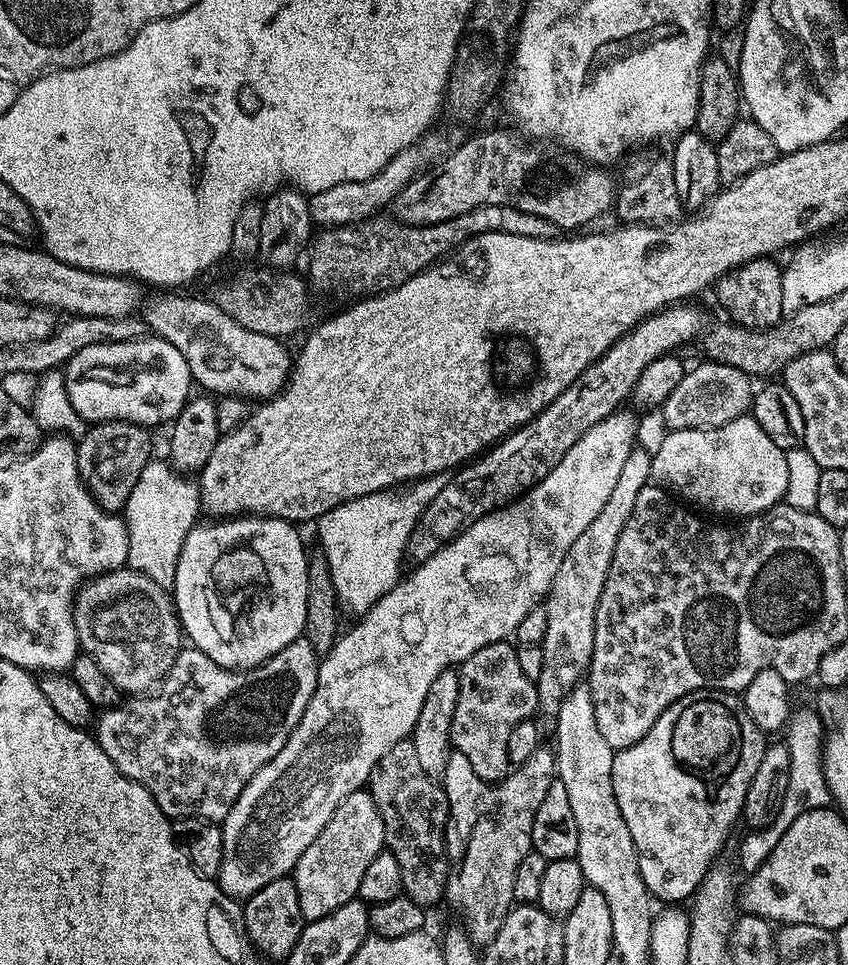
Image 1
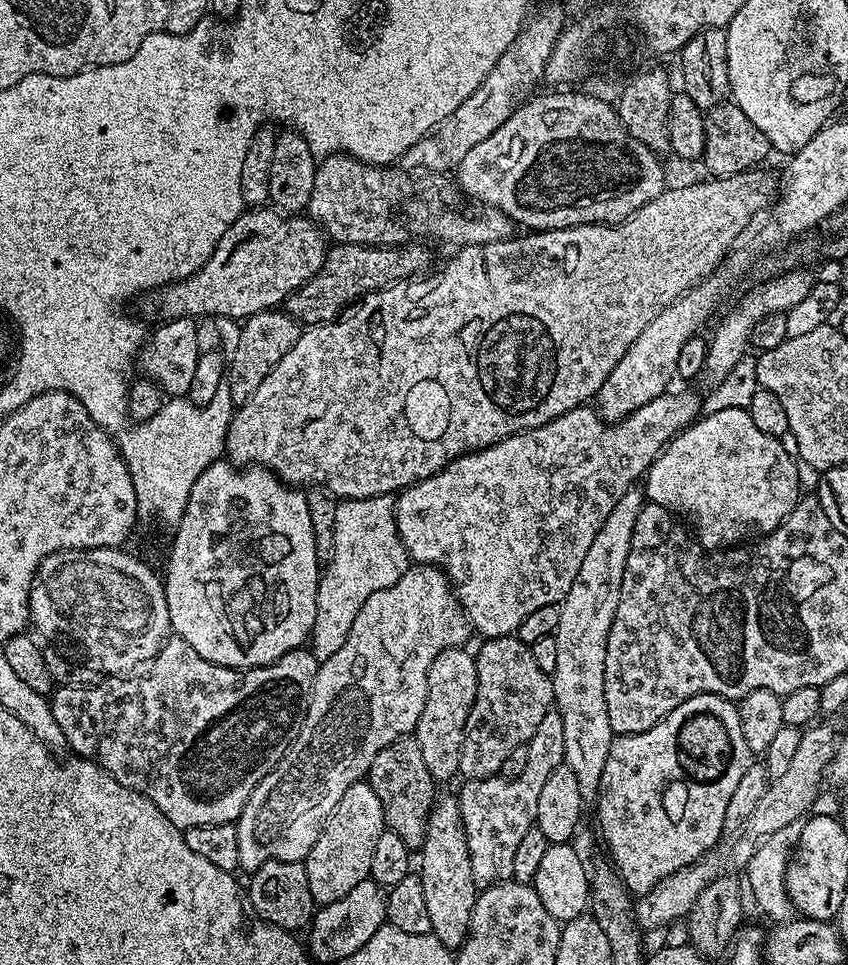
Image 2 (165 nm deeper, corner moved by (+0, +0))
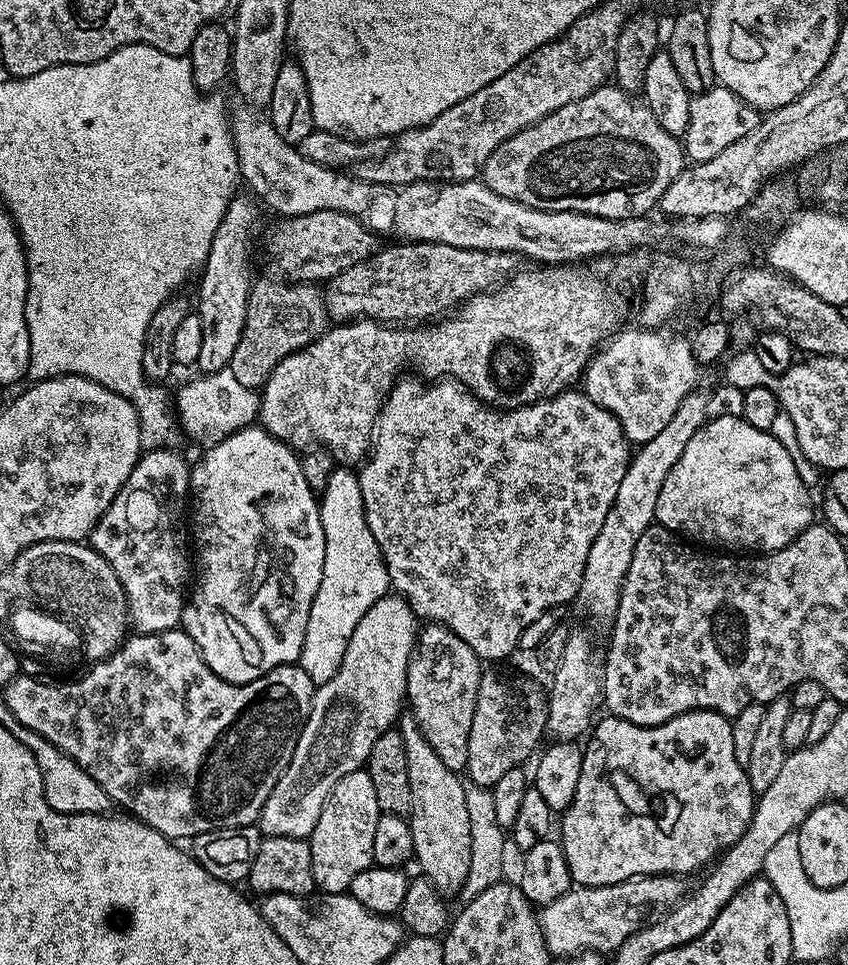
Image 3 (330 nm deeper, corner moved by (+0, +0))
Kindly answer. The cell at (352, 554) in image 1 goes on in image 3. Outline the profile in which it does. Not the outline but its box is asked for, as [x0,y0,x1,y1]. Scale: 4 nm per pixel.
[298,466,390,686]

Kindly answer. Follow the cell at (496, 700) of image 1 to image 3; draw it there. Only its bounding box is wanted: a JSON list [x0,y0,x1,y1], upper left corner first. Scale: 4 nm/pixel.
[464,671,548,789]

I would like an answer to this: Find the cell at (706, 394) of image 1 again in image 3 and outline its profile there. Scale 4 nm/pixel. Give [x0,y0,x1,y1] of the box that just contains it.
[358,378,630,661]

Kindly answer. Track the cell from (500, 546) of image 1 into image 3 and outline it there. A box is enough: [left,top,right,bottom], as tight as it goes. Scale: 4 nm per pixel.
[258,594,417,840]

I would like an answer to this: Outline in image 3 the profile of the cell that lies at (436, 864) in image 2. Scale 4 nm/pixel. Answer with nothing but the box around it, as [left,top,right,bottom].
[398,714,470,898]

